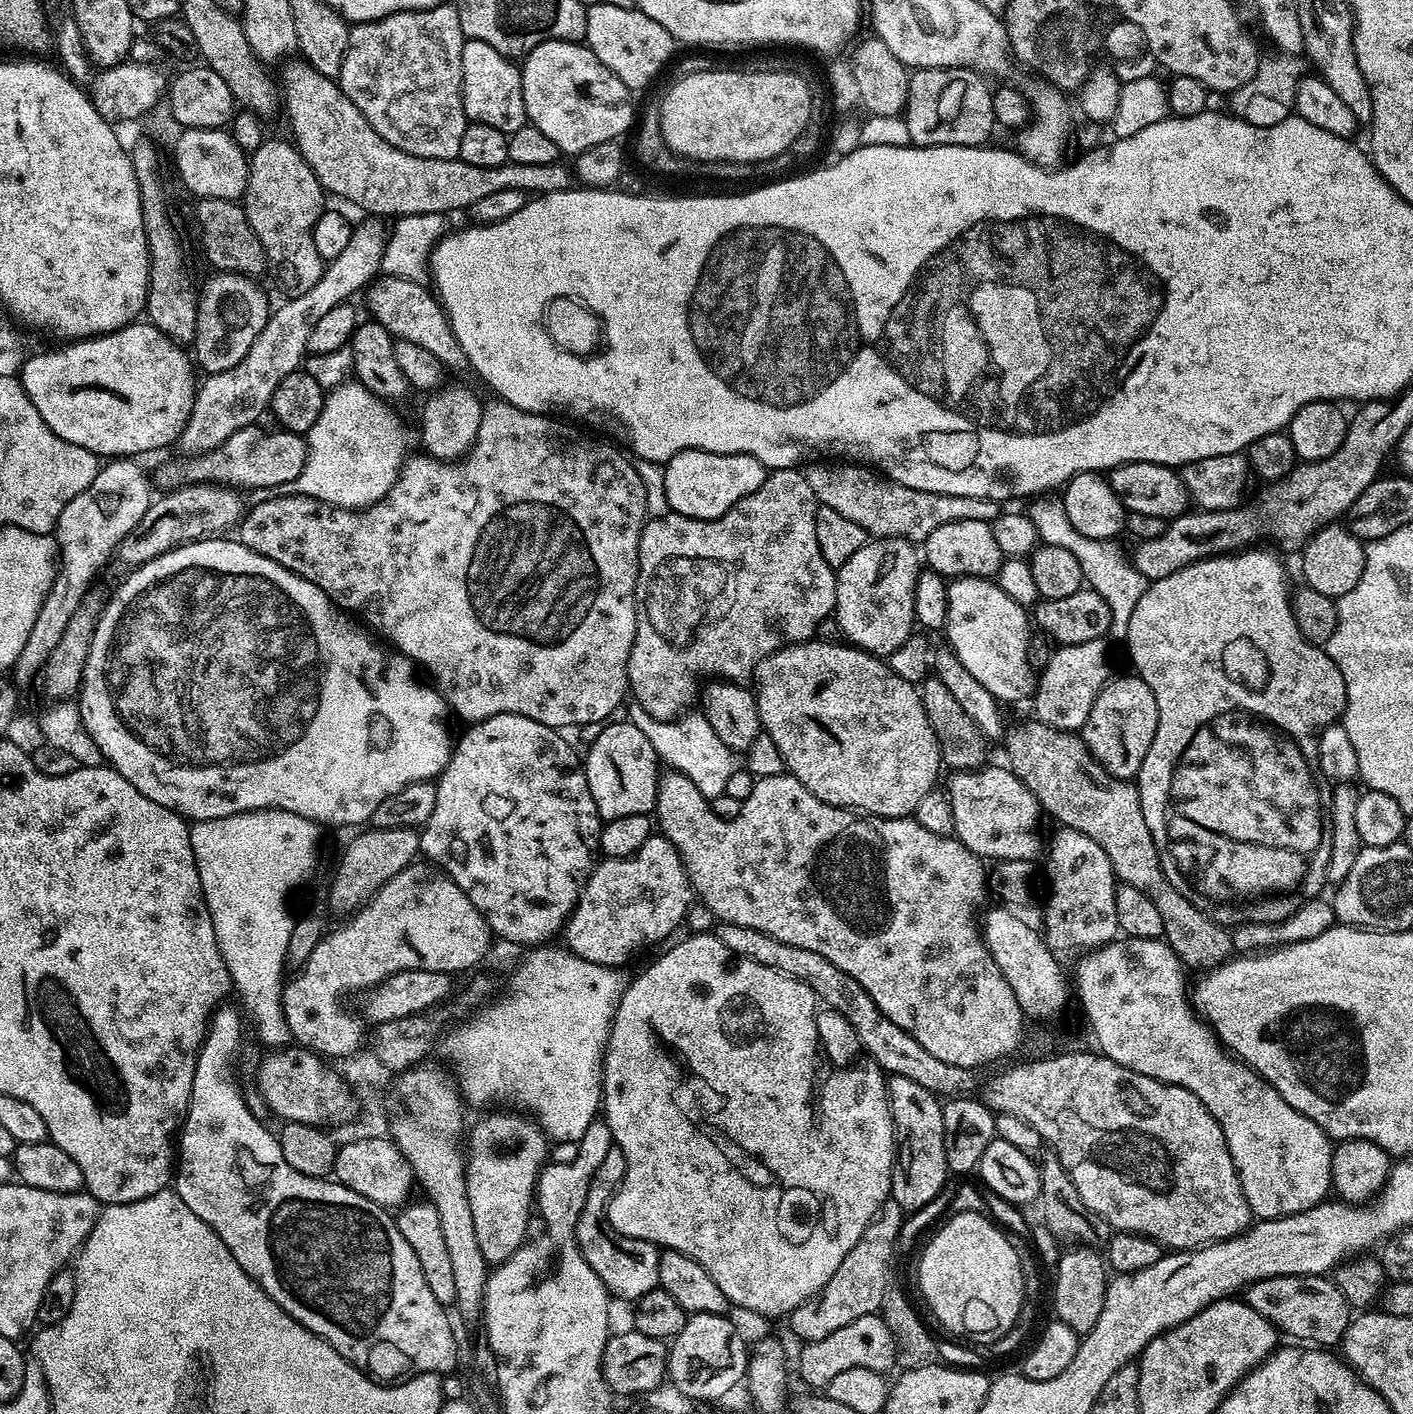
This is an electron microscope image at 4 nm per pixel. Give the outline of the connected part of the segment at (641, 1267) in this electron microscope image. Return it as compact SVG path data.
M614 1146L592 1176L592 1185L588 1187L586 1206L576 1223L576 1245L586 1258L586 1262L594 1270L594 1274L598 1274L598 1278L602 1278L604 1287L615 1299L617 1296L620 1300L635 1302L642 1298L642 1294L654 1290L659 1285L660 1252L656 1245L649 1240L635 1240L629 1236L623 1236L615 1232L608 1224L610 1193L624 1179L625 1170L626 1158L622 1154L622 1150Z

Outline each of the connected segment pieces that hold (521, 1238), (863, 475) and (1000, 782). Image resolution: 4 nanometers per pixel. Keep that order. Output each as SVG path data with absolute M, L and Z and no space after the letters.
M490 1116L472 1128L472 1150L466 1160L464 1177L468 1183L474 1234L489 1266L505 1264L529 1239L528 1215L534 1212L534 1189L540 1169L549 1159L549 1141L529 1119Z
M832 462L836 464L812 464L803 469L806 482L810 482L810 490L814 490L817 501L830 510L838 510L838 514L850 518L850 522L858 522L869 537L903 536L913 542L923 542L938 526L946 526L946 522L986 522L992 524L1001 516L1002 504L990 498L970 498L962 494L938 494L926 490L914 490L910 486L902 486L897 480L890 480L883 474L875 476L873 469L861 466L856 462Z
M985 766L975 772L956 772L946 791L954 810L955 837L975 856L985 861L1031 860L1041 855L1040 816L1042 809L1036 795L1013 774L1011 768Z

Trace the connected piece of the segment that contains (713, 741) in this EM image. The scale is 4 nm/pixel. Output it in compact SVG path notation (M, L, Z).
M635 703L629 707L629 721L646 735L663 763L665 761L669 767L690 778L699 792L711 800L723 795L727 779L736 769L736 754L722 742L722 738L718 737L703 713L694 713L686 714L674 721L662 721L646 714L642 705Z

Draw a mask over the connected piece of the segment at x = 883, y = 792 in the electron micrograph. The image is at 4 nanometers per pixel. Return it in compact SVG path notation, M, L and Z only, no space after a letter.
M813 638L802 644L785 644L777 652L771 652L765 660L758 662L754 673L755 680L754 695L763 735L769 736L774 746L778 746L778 754L782 754L785 769L794 778L798 778L798 782L802 782L802 786L806 786L810 794L814 794L822 802L835 808L847 808L869 816L911 817L918 802L922 802L922 798L926 798L926 794L930 794L930 790L937 787L939 780L936 779L940 776L940 768L942 769L940 747L938 738L930 726L930 718L926 718L920 688L906 678L898 678L898 674L894 674L894 670L889 668L881 657L873 656L872 653L848 642L829 642L824 638Z

